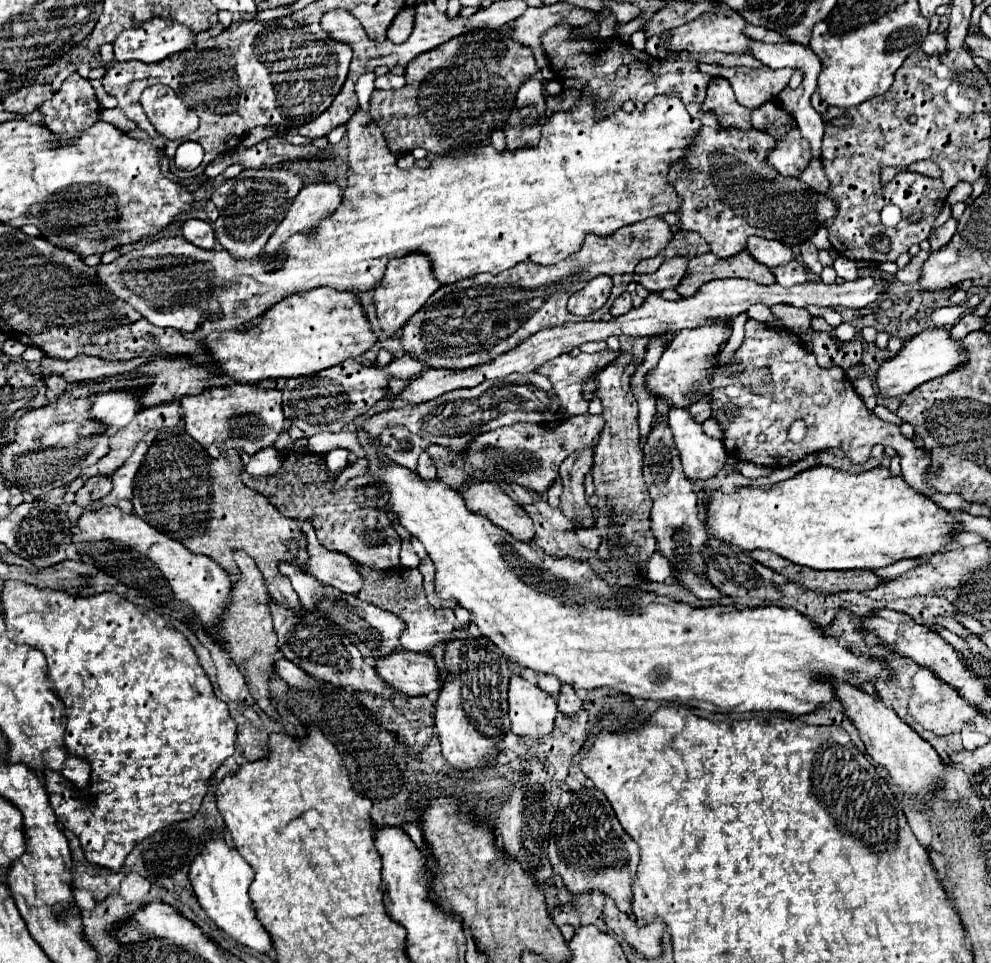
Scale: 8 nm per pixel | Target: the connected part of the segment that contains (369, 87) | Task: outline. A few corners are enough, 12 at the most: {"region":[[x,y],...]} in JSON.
{"region":[[376,74],[360,76],[356,94],[360,108],[368,112],[368,100],[374,92]]}

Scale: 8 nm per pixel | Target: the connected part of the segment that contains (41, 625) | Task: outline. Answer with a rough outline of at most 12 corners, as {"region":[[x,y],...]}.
{"region":[[4,582],[88,794],[90,864],[198,812],[236,724],[182,632],[114,592]]}

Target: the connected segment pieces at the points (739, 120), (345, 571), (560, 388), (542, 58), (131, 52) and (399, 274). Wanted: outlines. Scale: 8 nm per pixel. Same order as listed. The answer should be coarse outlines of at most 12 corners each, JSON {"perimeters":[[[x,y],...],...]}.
{"perimeters":[[[712,78],[704,112],[724,128],[748,130],[750,108],[726,78]],[[308,520],[304,570],[328,586],[356,594],[362,578],[346,554],[326,550]],[[618,352],[562,354],[536,372],[550,378],[560,414],[588,412],[580,388]],[[574,4],[528,8],[510,24],[530,46],[537,67],[549,65],[541,46],[546,28],[584,26],[596,12]],[[154,18],[122,32],[114,60],[160,62],[194,44],[194,30]],[[420,252],[390,260],[376,310],[394,334],[440,288]]]}

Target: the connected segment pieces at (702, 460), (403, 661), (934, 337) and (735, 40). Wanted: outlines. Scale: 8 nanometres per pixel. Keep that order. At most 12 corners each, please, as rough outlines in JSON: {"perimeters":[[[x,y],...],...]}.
{"perimeters":[[[686,408],[668,424],[690,480],[722,468],[724,444],[706,436]],[[398,650],[374,670],[406,696],[440,688],[428,654]],[[928,328],[876,372],[884,398],[966,364],[948,328]],[[724,8],[668,34],[672,52],[746,54],[746,20]]]}

